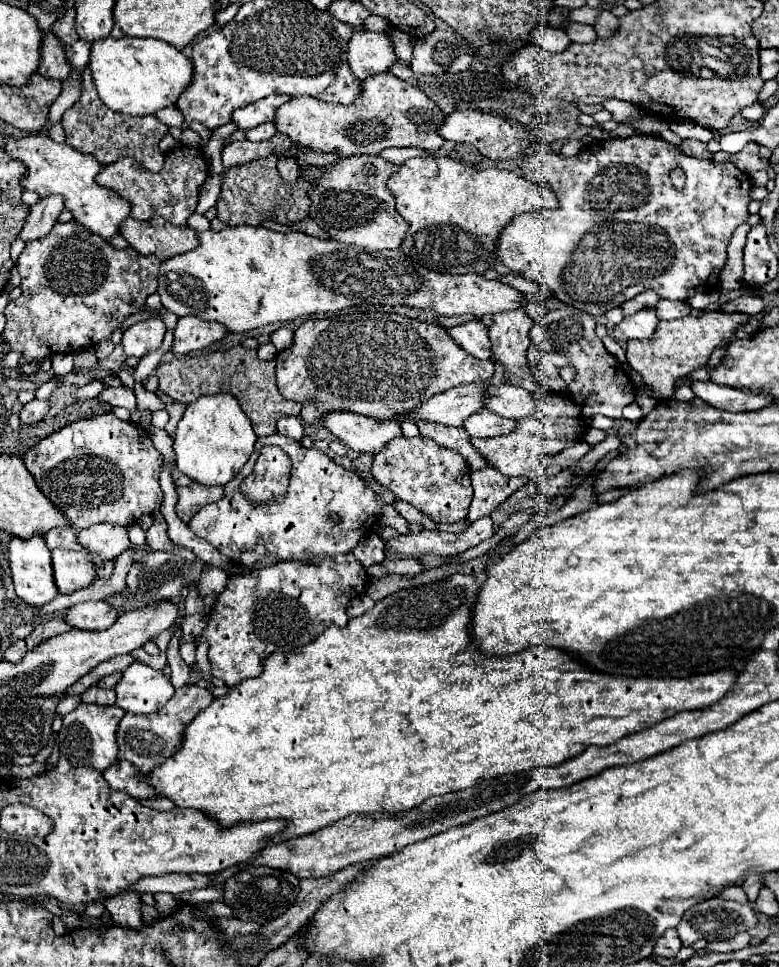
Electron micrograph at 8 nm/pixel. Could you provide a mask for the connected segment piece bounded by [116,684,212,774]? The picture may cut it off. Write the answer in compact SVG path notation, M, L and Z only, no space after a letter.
M184 686L178 688L176 694L166 702L166 706L154 714L136 716L126 712L120 720L116 740L118 740L118 760L132 762L140 772L150 772L158 764L162 764L162 758L170 758L176 748L180 746L182 730L190 724L190 720L196 718L200 710L204 710L212 702L212 694L206 688L200 686Z

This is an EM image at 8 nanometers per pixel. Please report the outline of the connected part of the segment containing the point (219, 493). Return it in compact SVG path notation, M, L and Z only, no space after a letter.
M190 484L186 488L178 488L178 504L176 504L176 514L178 518L188 524L190 518L206 504L218 502L224 496L222 486L202 486L202 484Z

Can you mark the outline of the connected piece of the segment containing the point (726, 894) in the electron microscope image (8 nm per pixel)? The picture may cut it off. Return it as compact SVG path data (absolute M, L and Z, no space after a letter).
M728 886L728 888L720 894L720 898L724 898L724 900L734 900L734 902L742 902L742 904L748 902L748 896L746 896L746 892L744 892L740 886Z

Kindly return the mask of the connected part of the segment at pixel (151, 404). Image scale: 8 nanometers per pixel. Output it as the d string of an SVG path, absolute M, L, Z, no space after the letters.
M136 384L134 386L134 392L136 392L136 404L138 404L138 410L160 410L164 408L164 402L158 398L156 392L148 392L144 388L144 384Z

